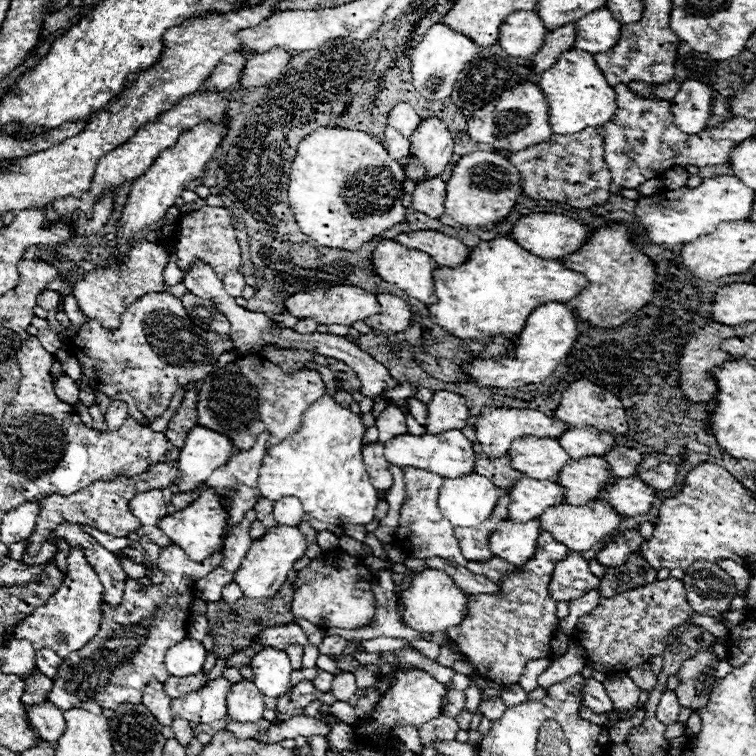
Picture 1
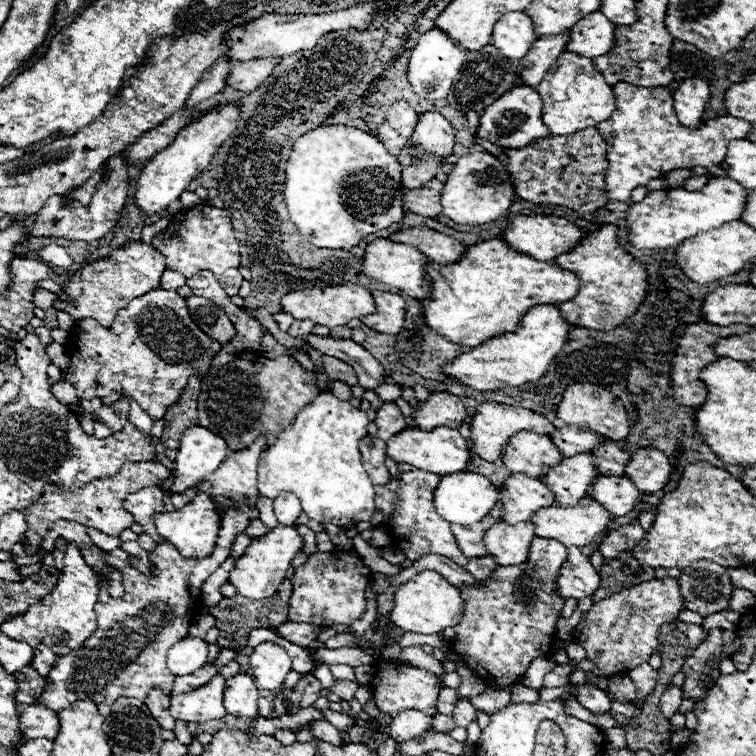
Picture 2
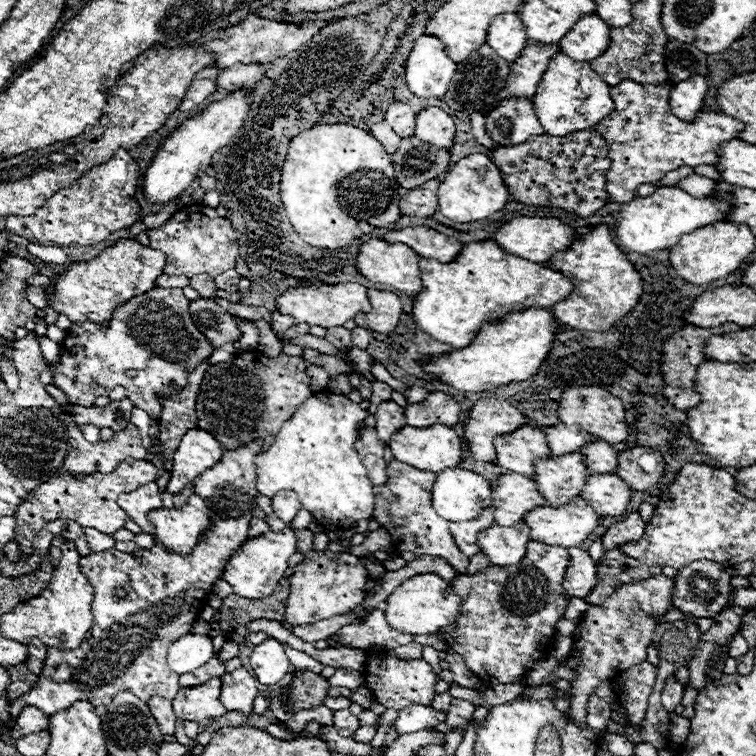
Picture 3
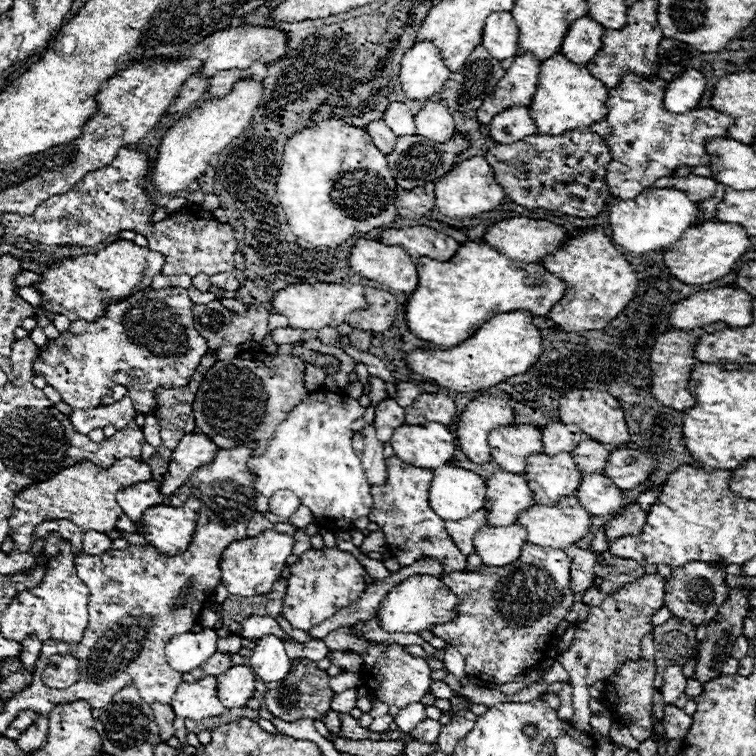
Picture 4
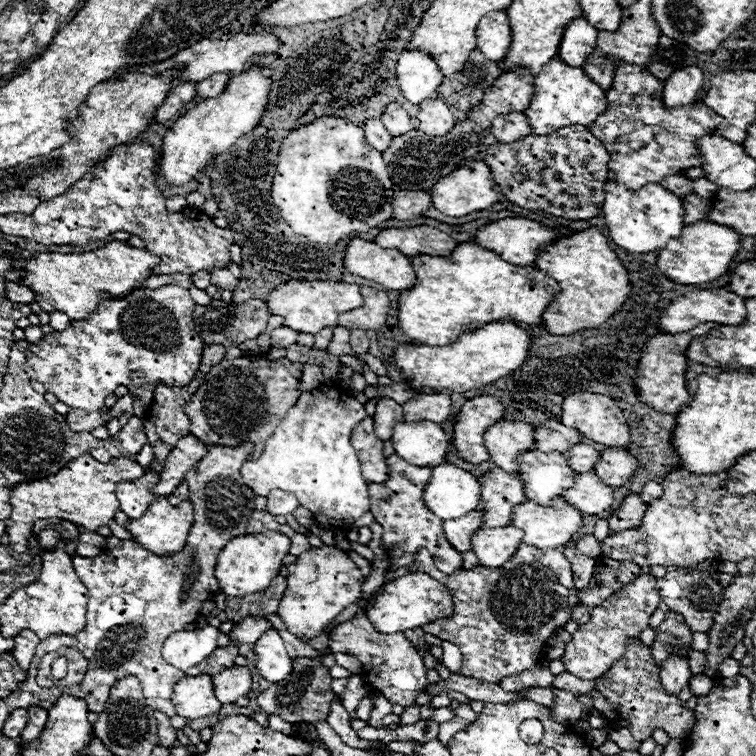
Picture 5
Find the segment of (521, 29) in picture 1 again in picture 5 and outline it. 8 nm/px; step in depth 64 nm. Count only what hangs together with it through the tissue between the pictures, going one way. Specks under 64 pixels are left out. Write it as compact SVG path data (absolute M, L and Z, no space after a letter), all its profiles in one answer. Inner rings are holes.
M490 12L478 24L478 48L486 58L500 62L506 58L512 44L512 30L506 12Z

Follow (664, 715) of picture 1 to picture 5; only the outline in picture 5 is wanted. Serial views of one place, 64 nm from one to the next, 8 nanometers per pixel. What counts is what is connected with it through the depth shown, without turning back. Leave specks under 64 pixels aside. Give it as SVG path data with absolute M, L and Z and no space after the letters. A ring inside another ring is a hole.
M670 656L660 670L662 688L668 696L678 696L680 690L688 684L690 676L692 674L688 670L688 658L680 658L680 656Z

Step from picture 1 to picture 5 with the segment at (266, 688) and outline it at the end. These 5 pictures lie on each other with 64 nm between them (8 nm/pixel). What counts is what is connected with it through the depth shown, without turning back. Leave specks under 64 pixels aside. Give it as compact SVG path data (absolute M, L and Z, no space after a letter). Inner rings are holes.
M270 628L254 644L254 668L268 682L280 682L292 672L292 660L286 654L278 630Z

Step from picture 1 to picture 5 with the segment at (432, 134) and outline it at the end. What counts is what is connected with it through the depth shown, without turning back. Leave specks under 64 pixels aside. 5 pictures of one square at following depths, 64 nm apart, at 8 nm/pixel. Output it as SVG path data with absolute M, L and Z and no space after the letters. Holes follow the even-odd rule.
M424 100L416 116L418 130L428 136L446 136L454 128L454 116L442 100Z

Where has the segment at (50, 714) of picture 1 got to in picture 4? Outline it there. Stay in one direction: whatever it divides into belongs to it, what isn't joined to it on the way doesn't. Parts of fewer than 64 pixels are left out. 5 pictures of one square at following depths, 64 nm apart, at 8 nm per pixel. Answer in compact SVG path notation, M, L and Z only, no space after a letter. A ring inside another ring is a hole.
M22 710L22 712L18 712L18 716L16 716L16 720L10 724L10 728L4 732L4 738L8 738L8 740L16 740L22 732L26 732L34 722L36 722L36 712L34 710Z

